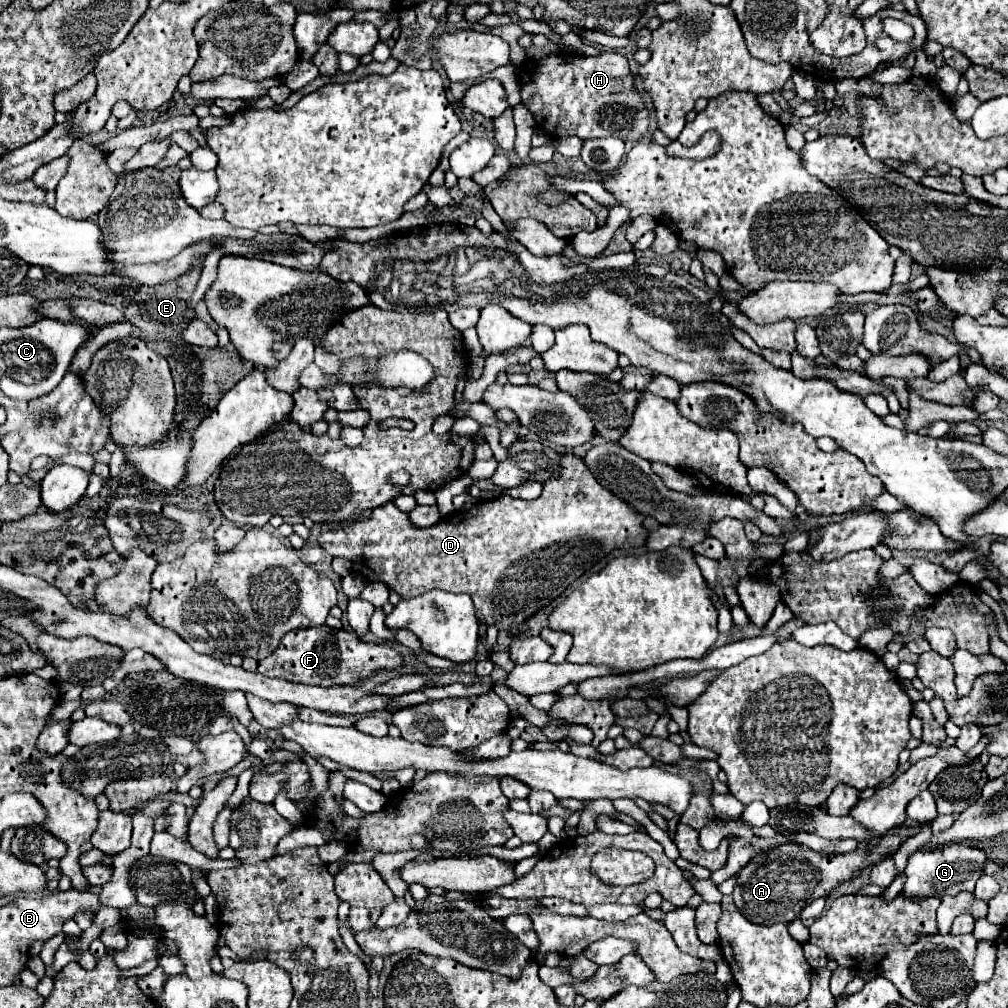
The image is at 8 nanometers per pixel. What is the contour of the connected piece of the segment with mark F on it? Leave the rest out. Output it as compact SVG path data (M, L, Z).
M312 626L312 628L298 628L290 630L278 650L274 650L270 656L256 660L246 656L242 662L242 668L260 672L274 678L284 678L298 684L310 684L310 686L356 686L364 680L368 680L378 670L402 670L404 658L400 652L396 652L388 644L370 644L364 640L358 640L356 634L346 630L336 630L330 626Z

